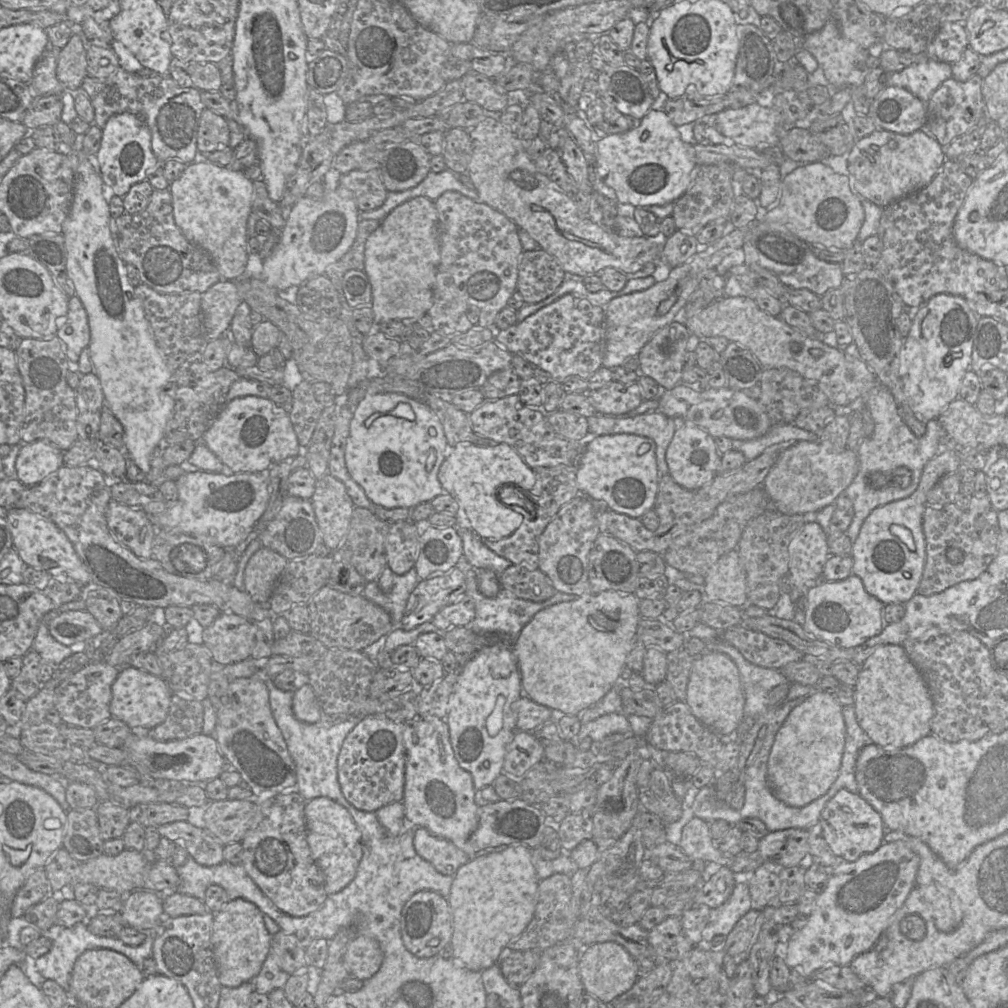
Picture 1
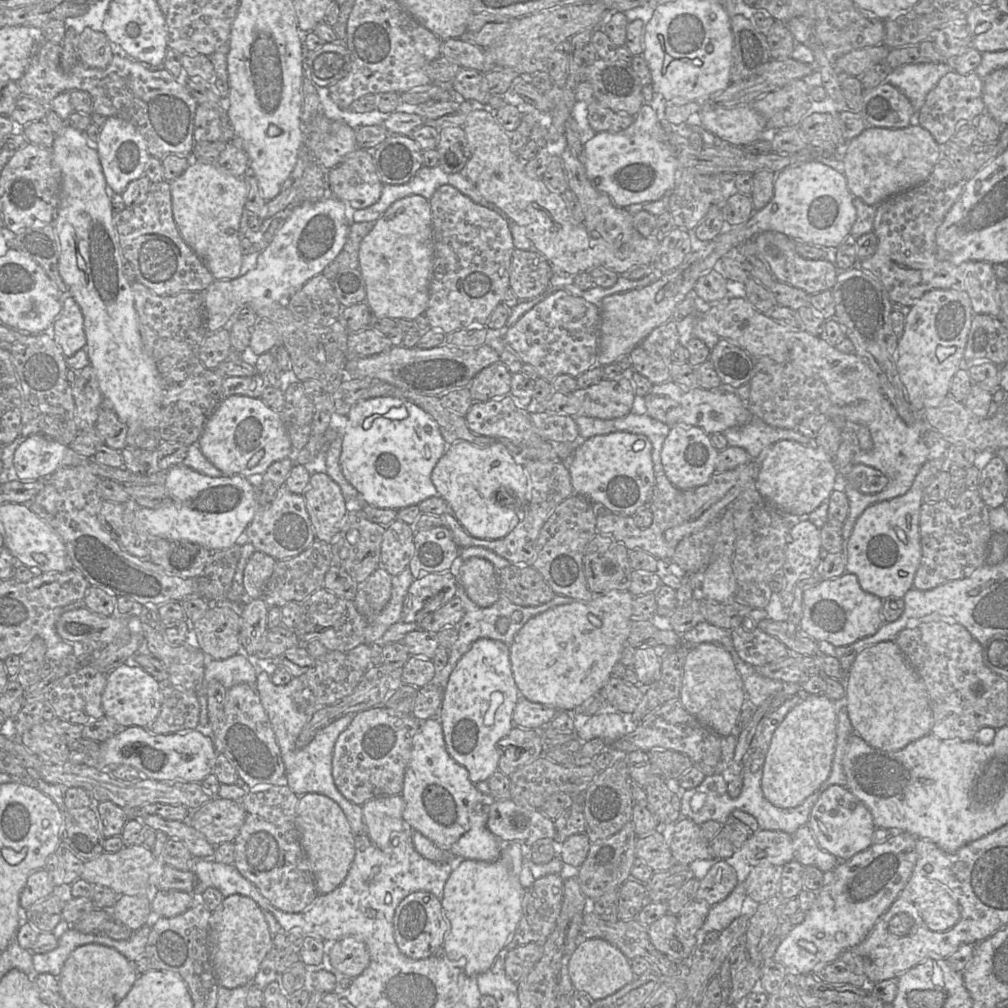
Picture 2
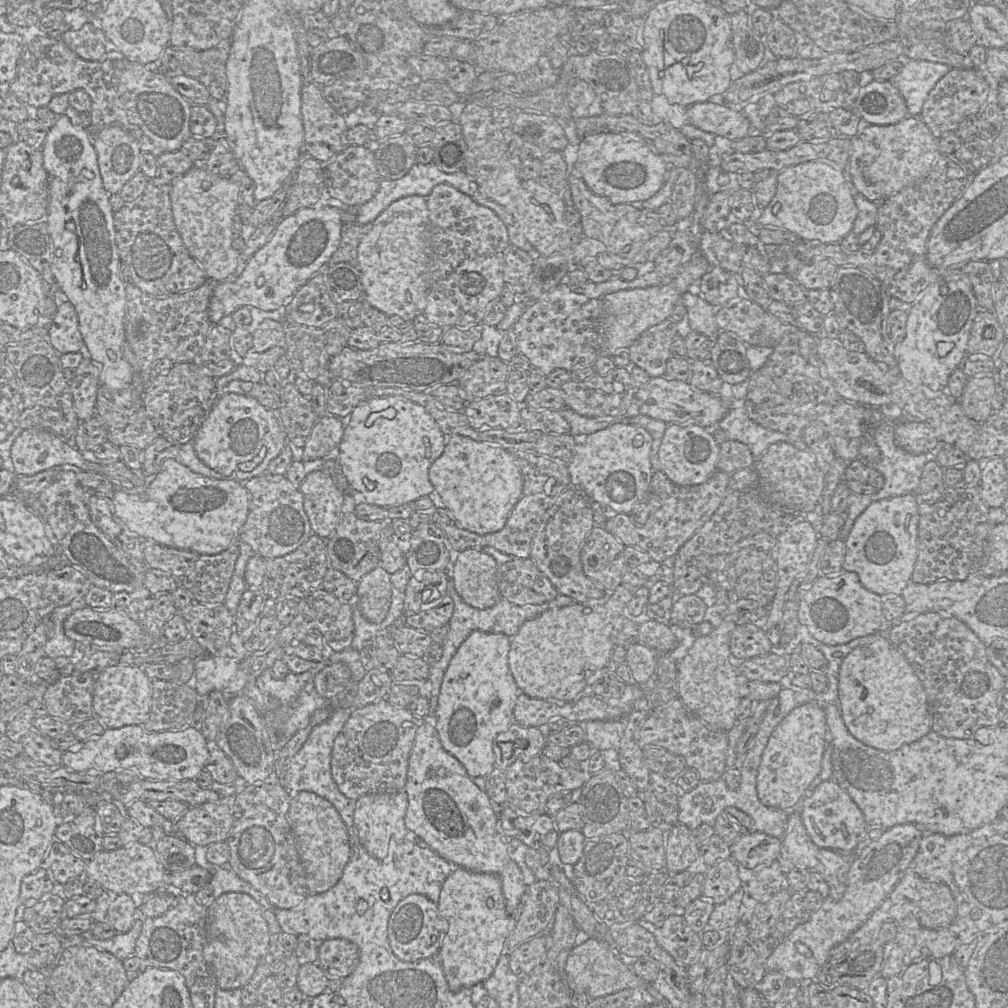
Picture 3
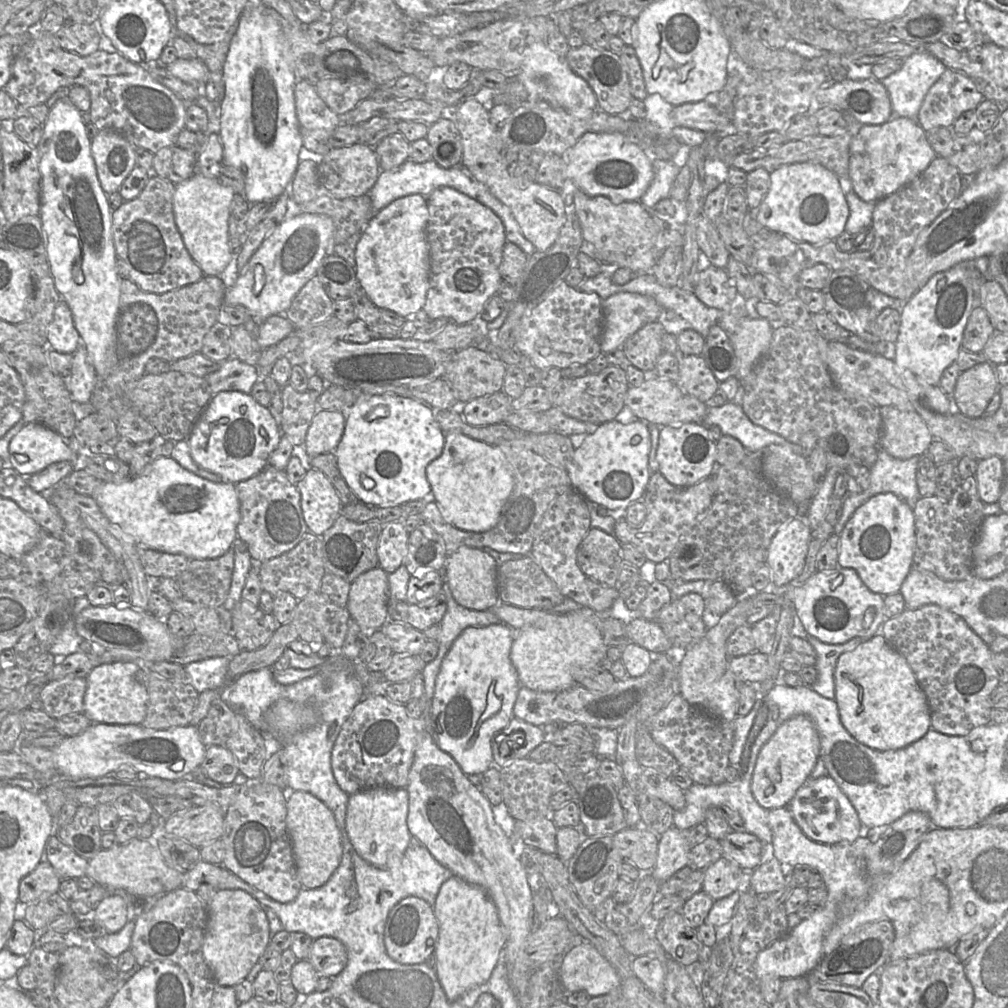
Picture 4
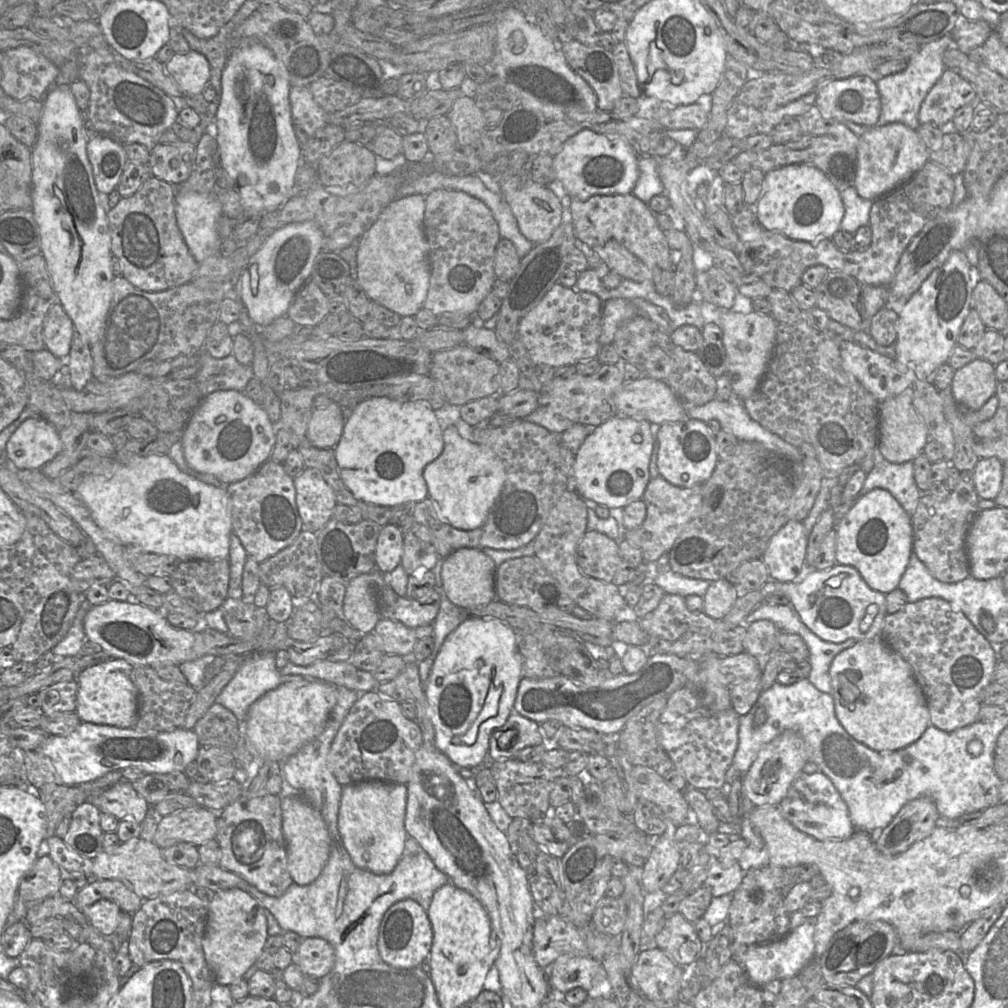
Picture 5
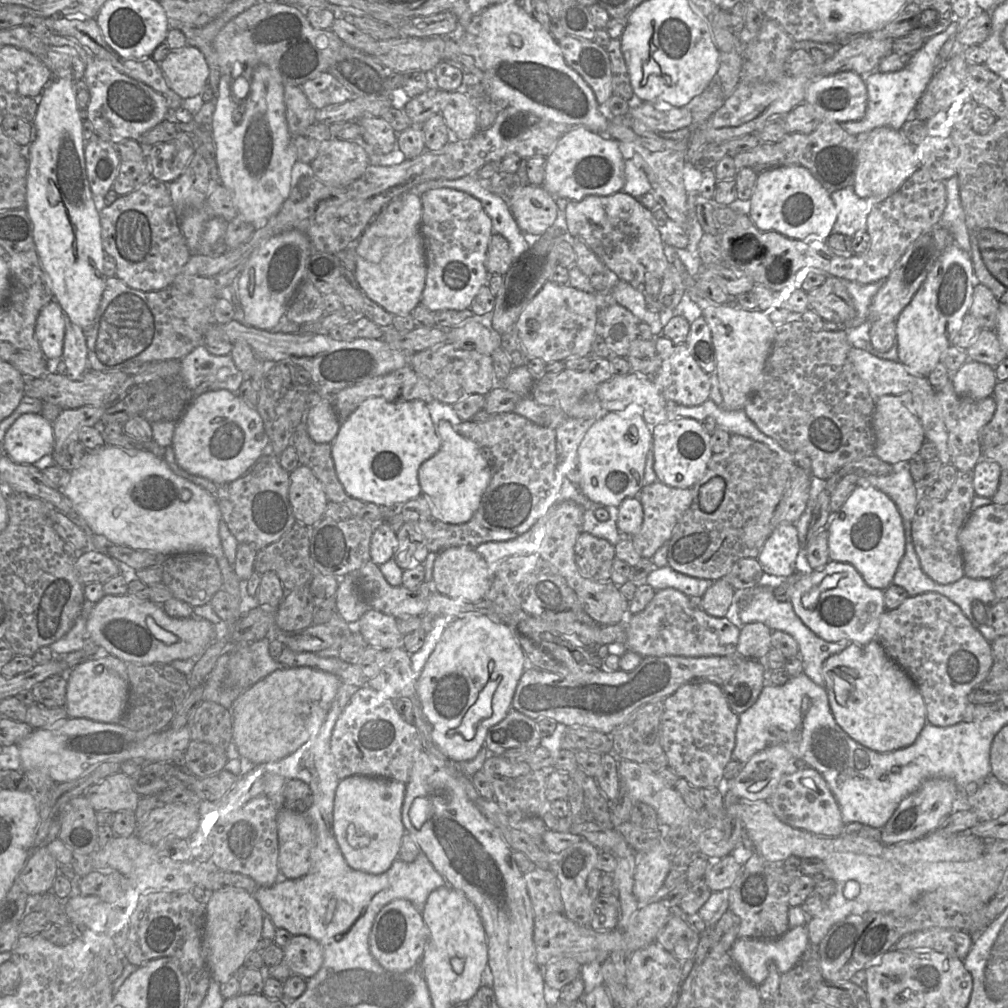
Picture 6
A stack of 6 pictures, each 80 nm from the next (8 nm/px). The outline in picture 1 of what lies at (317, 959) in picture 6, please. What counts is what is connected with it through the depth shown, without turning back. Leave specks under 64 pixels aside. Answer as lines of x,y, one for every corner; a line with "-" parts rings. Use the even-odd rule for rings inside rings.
357,936
349,943
344,962
350,976
366,981
378,972
383,958
383,951
375,939

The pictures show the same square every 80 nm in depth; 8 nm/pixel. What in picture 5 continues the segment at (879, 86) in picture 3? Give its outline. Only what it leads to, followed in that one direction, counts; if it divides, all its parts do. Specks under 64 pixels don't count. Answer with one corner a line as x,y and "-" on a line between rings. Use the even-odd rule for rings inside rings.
865,75
835,79
817,93
814,105
825,118
873,127
881,113
876,82

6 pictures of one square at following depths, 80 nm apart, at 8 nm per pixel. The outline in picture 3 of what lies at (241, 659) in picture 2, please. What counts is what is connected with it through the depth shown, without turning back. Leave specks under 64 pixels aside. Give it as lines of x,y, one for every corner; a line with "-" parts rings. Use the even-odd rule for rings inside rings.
208,655
195,661
195,689
200,698
208,697
213,690
221,691
226,696
240,694
251,676
240,667
240,661
235,656

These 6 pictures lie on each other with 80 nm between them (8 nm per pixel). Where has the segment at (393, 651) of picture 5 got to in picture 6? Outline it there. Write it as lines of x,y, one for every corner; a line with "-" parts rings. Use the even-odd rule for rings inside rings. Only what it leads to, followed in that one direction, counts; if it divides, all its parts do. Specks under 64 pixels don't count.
369,609
359,620
358,633
378,651
404,648
404,636
398,628
398,621
374,609

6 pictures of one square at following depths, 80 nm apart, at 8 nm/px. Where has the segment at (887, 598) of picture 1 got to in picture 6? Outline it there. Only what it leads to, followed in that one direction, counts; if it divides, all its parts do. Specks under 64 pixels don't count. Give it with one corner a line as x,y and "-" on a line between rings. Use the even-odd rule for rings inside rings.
857,485
827,525
830,561
851,564
865,583
885,591
905,554
905,533
900,512
885,493
873,486

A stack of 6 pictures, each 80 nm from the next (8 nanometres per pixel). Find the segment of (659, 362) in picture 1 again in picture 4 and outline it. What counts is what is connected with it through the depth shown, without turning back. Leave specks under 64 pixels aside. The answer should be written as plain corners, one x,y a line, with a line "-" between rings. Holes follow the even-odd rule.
658,321
647,323
622,346
627,361
644,372
645,380
657,378
653,370
663,352
661,339
664,333
665,330

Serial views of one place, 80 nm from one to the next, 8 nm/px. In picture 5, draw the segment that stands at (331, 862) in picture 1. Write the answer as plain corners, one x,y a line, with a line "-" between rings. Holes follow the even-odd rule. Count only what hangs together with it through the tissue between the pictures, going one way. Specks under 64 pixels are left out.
284,796
281,807
288,871
294,883
300,886
311,884
319,877
330,856
332,840
327,824
303,796

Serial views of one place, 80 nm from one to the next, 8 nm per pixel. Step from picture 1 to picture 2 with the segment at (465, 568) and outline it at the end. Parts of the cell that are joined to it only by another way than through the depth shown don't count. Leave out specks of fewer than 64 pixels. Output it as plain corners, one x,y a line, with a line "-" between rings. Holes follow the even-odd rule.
459,586
456,592
456,596
461,599
462,606
464,608
464,616
457,625
458,628
458,639
452,648
449,650
449,659
447,664
443,667
441,671
438,671
435,679
431,682
432,684
438,684
443,689
445,689
449,676
456,667
460,658
470,650
472,645
480,638
488,638
493,640
499,640
511,645
517,632
528,622
528,620
538,614
541,614
547,611
550,608
555,606
570,604
575,601
571,597
563,595
555,595
555,597
547,603
544,603
539,606
528,606
523,607
512,603
507,597
500,594
499,599
489,607
480,607
476,605
466,594
465,589
462,586
-
506,617
510,618
510,623
507,631
504,634
501,634
496,627
496,623
499,618

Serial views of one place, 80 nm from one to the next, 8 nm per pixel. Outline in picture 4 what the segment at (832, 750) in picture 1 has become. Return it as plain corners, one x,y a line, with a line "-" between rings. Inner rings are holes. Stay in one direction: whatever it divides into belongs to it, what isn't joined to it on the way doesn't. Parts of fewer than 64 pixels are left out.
805,715
783,722
761,748
752,775
751,791
758,804
766,810
787,807
797,790
803,786
820,757
820,739
813,721

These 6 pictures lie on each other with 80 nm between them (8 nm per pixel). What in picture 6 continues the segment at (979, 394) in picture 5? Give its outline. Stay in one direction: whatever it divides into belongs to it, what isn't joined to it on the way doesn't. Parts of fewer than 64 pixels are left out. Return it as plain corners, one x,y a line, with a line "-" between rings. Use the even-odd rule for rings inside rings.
967,360
957,371
951,373
951,382
960,397
980,401
993,394
997,378
991,366

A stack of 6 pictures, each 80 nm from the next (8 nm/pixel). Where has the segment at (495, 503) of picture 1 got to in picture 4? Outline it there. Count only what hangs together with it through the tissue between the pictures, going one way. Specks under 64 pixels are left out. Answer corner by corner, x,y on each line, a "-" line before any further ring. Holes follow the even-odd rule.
459,432
445,433
443,451
426,467
426,477
443,519
458,529
472,532
486,532
497,525
502,507
514,486
511,465
497,445
478,441

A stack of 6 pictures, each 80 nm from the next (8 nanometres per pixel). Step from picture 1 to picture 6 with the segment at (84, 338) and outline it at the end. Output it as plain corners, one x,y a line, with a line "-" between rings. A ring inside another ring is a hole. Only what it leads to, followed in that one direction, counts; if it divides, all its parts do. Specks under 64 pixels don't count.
52,300
41,309
35,335
47,359
62,356
67,322
68,317
57,301

